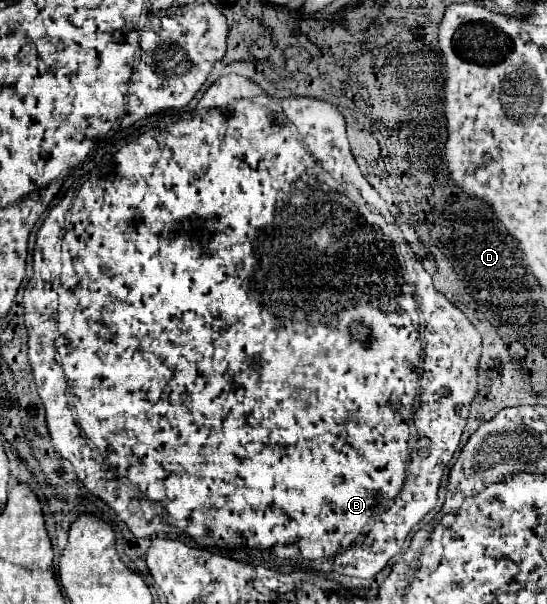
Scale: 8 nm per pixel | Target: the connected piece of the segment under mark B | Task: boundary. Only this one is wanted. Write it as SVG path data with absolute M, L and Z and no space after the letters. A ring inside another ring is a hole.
M229 74L229 76L221 76L221 78L219 78L219 80L215 80L215 82L213 82L213 84L211 84L211 86L209 86L209 90L207 90L207 92L205 92L205 94L203 94L203 98L201 98L201 104L199 104L199 106L201 106L201 108L203 108L203 110L207 110L207 108L221 108L221 106L227 106L227 104L229 104L229 102L233 102L233 100L241 100L241 102L237 102L237 104L235 104L235 108L233 108L233 110L231 110L231 112L229 112L229 110L223 110L223 112L217 112L217 110L215 110L215 112L201 112L201 114L197 114L197 116L195 116L195 118L189 118L189 120L181 120L181 122L175 122L175 124L169 124L169 126L167 126L167 128L153 128L153 130L147 130L147 132L145 132L145 134L141 134L141 136L139 136L139 138L133 138L133 140L131 140L131 142L129 142L129 144L127 144L127 146L121 146L121 148L119 148L119 150L117 150L117 152L115 152L115 154L113 154L113 156L111 156L111 160L107 160L107 162L103 162L103 164L97 164L97 166L95 166L95 168L93 168L93 170L91 170L91 172L89 172L89 174L87 174L87 176L85 176L85 178L83 178L83 180L79 180L79 182L77 182L77 184L75 184L75 185L72 185L72 186L71 186L71 187L70 187L70 188L69 188L69 189L68 189L68 190L67 190L67 191L68 191L68 192L67 192L67 194L64 194L64 195L63 195L63 196L62 196L62 198L61 198L61 202L59 202L59 204L57 204L57 206L55 206L55 208L53 208L53 210L51 210L51 212L49 212L49 216L47 216L47 218L45 218L45 220L43 220L43 226L41 226L41 228L39 228L39 232L37 232L37 244L35 244L35 250L33 250L33 278L31 278L31 280L29 280L29 282L27 282L27 286L25 286L25 316L23 316L23 318L25 318L25 326L27 326L27 332L29 332L29 348L27 348L27 358L29 358L29 364L31 364L31 370L33 370L33 378L35 378L35 384L37 384L37 392L39 392L39 398L41 398L41 400L43 400L43 404L45 404L45 412L47 412L47 414L45 414L45 420L47 420L47 430L49 430L49 438L51 438L51 444L53 444L53 448L55 448L55 450L57 450L57 452L59 452L59 454L61 454L61 456L63 456L63 458L65 458L65 460L69 460L69 462L71 462L71 464L73 464L73 470L75 470L75 474L77 474L77 478L79 478L79 482L81 482L81 484L83 484L83 486L85 486L85 490L87 490L87 492L89 492L89 494L93 494L93 496L95 496L95 498L99 498L99 500L103 500L103 502L105 502L105 504L107 504L107 506L111 506L111 508L113 508L113 510L115 510L115 514L117 514L117 516L119 516L119 518L121 518L121 520L123 520L123 522L125 522L125 524L127 524L127 528L129 528L129 530L131 530L131 532L133 532L133 534L135 534L135 538L145 538L145 536L151 536L151 534L159 534L159 532L169 532L169 526L167 526L167 524L165 524L165 522L161 522L161 516L167 516L167 522L169 522L169 524L173 524L173 526L177 526L177 528L179 528L179 530L181 530L181 532L185 532L185 534L189 534L189 536L191 536L191 538L197 538L197 536L205 536L205 534L211 534L211 536L213 536L213 538L215 538L215 540L219 540L219 542L221 542L221 544L223 544L223 546L225 546L225 550L227 550L227 552L231 552L231 554L233 554L233 556L241 556L241 560L245 560L245 562L257 562L257 560L265 560L265 562L271 562L271 560L269 560L269 558L267 558L267 556L269 556L269 554L271 554L271 556L275 556L275 558L277 558L277 560L273 560L273 562L279 562L279 560L287 560L287 558L295 558L295 560L299 560L299 558L303 558L303 560L319 560L319 558L323 558L323 556L325 556L325 560L323 560L323 562L321 562L321 568L323 568L323 570L335 570L335 572L339 572L339 574L347 574L347 576L353 576L353 578L373 578L373 576L375 576L375 574L377 574L377 572L381 572L381 570L383 570L383 568L385 568L385 564L387 564L387 562L389 562L389 558L393 558L393 556L395 556L395 554L397 554L397 552L399 552L399 550L401 550L401 548L403 548L403 542L405 542L405 538L407 538L407 534L409 534L409 532L411 532L411 528L413 528L413 526L415 526L415 524L417 524L417 522L419 522L419 520L421 520L421 518L423 518L423 516L425 516L425 514L427 514L427 512L429 512L429 510L433 510L433 506L435 506L435 504L437 504L437 490L439 490L439 482L441 482L441 476L443 476L443 475L444 475L444 474L445 474L445 470L449 470L449 464L451 464L451 460L453 460L453 454L455 454L455 450L457 450L457 448L459 448L459 442L461 442L461 434L463 434L463 428L465 428L465 422L467 422L467 414L469 414L469 406L471 406L471 402L473 402L473 398L475 398L475 392L477 392L477 362L479 362L479 356L481 356L481 336L479 336L479 332L477 332L477 330L475 330L475 326L473 326L473 324L471 324L471 322L469 322L469 320L467 320L467 316L465 316L465 314L463 314L463 312L461 312L461 310L459 310L459 308L455 308L455 306L453 306L453 304L451 304L451 302L449 302L449 300L447 300L447 298L445 298L445 296L443 296L443 294L441 294L441 292L437 292L437 290L435 290L435 286L433 286L433 282L431 282L431 276L429 276L429 274L427 274L427 272L425 272L425 269L424 269L424 268L423 268L423 266L422 266L422 264L421 264L421 262L419 262L419 260L417 260L417 258L416 258L416 257L415 257L415 254L414 254L414 253L413 253L413 250L411 250L411 248L409 248L409 244L407 244L407 240L405 240L405 238L403 238L403 232L401 232L401 230L399 230L399 226L397 226L397 224L395 224L395 222L394 222L394 218L393 218L393 216L392 216L392 214L391 214L391 213L390 213L390 212L389 212L389 210L388 210L388 208L387 208L387 206L385 206L385 202L383 202L383 200L381 200L381 198L379 198L379 194L377 194L377 192L375 192L375 190L373 190L373 186L371 186L371 184L369 184L369 182L367 182L367 180L363 180L363 176L361 176L361 170L359 170L359 166L357 166L357 162L355 162L355 158L353 158L353 154L351 154L351 150L349 150L349 140L347 140L347 134L345 134L345 118L343 118L343 114L341 114L341 112L339 112L339 110L337 110L337 108L335 108L335 106L331 106L331 104L329 104L329 102L321 102L321 100L315 100L315 98L289 98L289 100L280 100L280 99L279 99L279 98L275 98L275 97L272 97L272 96L267 96L267 94L265 94L265 92L263 92L263 90L261 90L261 88L259 88L259 86L257 86L257 84L251 84L251 80L247 80L247 78L243 78L243 76L237 76L237 74ZM185 234L225 234L225 238L185 238ZM59 272L61 272L61 274L60 274L60 276L59 276L59 316L57 316L57 274L59 274ZM138 495L141 495L141 496L142 496L142 498L143 498L143 497L144 497L144 496L145 496L145 498L149 498L149 500L151 500L151 502L155 502L155 504L157 504L157 506L161 506L161 516L159 516L159 514L157 514L157 510L153 510L153 504L151 504L151 502L141 502L141 506L139 506L139 510L137 510L137 512L131 512L131 510L129 510L129 504L131 504L131 500L133 500L133 498L135 498L135 496L138 496Z

